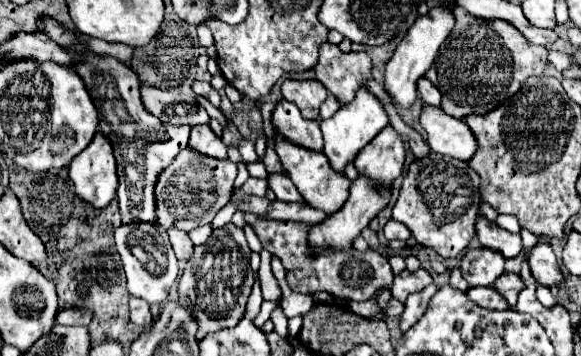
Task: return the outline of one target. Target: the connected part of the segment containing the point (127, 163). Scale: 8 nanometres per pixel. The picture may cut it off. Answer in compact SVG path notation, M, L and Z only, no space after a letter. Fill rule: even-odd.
M45 19L45 33L67 51L73 51L75 55L85 55L85 61L77 63L75 71L85 81L89 93L95 99L99 97L99 103L95 103L99 111L99 131L103 131L111 139L115 149L117 175L119 175L117 197L119 197L123 223L157 223L155 195L153 195L153 187L157 185L157 175L161 175L161 171L165 171L165 167L171 165L177 153L187 147L191 127L189 125L171 127L169 123L163 123L161 119L145 111L139 97L139 79L125 63L113 57L101 57L89 53L87 47L75 39L77 33L65 31L53 19ZM129 125L131 125L131 133L129 133Z

